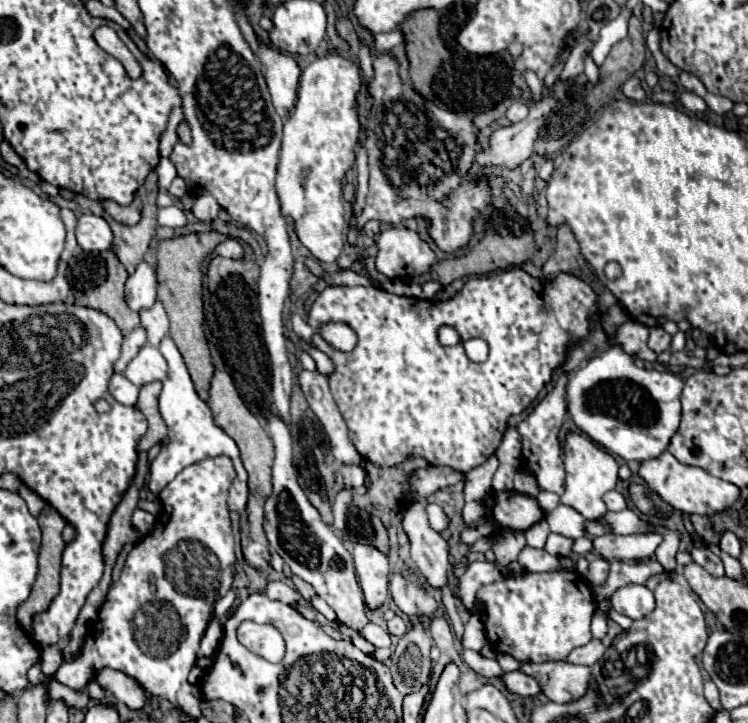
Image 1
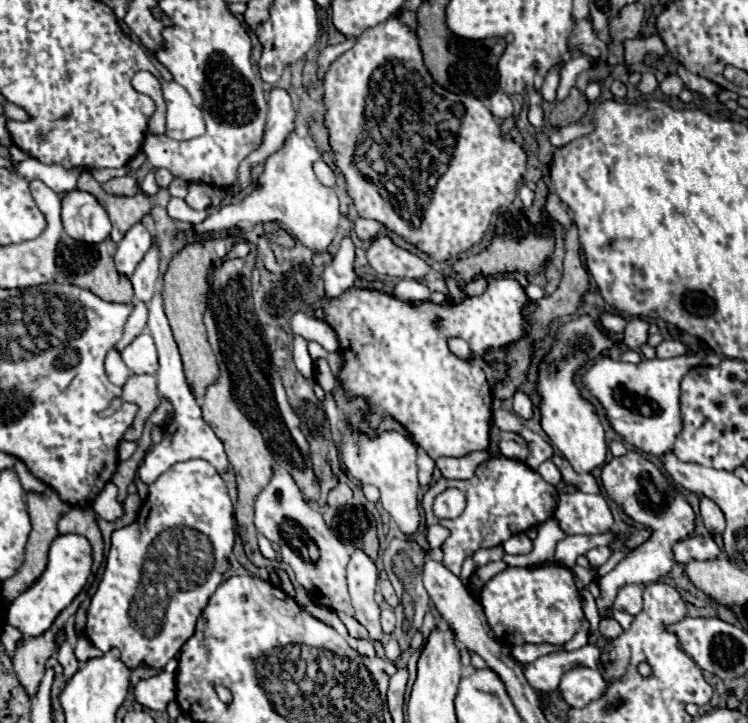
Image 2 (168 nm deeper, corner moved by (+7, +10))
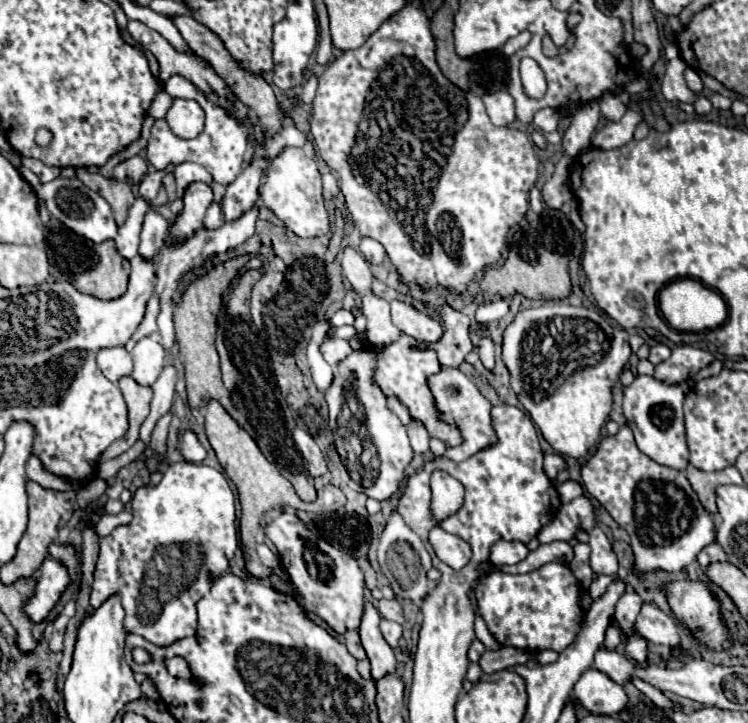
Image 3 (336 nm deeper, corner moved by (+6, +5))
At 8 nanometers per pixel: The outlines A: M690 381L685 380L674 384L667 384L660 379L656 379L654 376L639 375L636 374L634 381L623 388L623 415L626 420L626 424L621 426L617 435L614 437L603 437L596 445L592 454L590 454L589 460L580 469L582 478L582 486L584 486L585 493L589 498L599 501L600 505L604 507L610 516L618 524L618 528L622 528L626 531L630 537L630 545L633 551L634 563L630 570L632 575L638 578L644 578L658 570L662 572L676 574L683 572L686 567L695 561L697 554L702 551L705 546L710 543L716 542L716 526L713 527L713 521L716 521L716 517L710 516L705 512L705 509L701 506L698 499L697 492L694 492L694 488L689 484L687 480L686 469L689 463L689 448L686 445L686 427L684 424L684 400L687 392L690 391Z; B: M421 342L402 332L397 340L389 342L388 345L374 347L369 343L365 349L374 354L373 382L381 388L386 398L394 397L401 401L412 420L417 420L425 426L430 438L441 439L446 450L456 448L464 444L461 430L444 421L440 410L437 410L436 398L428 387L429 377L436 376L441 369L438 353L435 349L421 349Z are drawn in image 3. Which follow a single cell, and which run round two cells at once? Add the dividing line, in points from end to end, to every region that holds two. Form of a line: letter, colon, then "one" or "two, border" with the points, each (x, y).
A: two, border (626, 424), (631, 429), (634, 442), (641, 451), (660, 464), (685, 472)
B: one

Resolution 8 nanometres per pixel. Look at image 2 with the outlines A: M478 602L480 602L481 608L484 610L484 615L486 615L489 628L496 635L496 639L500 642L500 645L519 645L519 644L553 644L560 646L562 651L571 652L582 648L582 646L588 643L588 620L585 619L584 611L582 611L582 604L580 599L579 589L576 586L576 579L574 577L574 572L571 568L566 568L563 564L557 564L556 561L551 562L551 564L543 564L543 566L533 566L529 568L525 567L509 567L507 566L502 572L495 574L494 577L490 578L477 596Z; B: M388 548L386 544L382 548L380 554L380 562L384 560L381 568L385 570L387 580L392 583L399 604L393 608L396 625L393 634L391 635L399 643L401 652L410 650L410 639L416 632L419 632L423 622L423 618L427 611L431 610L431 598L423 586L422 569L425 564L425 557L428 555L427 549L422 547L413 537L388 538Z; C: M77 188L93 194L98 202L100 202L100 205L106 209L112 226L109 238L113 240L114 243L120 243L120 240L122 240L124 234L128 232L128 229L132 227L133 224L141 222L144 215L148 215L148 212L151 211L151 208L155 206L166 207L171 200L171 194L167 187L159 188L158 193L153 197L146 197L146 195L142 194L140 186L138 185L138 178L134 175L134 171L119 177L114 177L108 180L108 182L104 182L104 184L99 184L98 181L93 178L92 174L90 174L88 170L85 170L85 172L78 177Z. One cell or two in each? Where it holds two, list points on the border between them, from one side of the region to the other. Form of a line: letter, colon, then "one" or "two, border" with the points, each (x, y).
A: two, border (584, 618), (580, 629), (561, 647)
B: one
C: two, border (101, 184), (106, 191), (112, 194), (133, 195), (139, 191)

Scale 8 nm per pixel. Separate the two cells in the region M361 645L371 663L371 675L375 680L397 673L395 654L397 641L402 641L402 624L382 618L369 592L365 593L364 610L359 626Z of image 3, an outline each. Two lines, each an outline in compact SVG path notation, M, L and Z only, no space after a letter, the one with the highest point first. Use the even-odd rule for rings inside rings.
M369 592L365 593L363 616L358 632L366 658L371 663L372 678L375 680L398 671L395 669L395 654L398 653L383 638L380 630L381 618L375 601L371 599Z
M381 618L380 630L385 641L397 651L399 649L397 641L400 641L400 643L402 641L402 624L390 619Z

